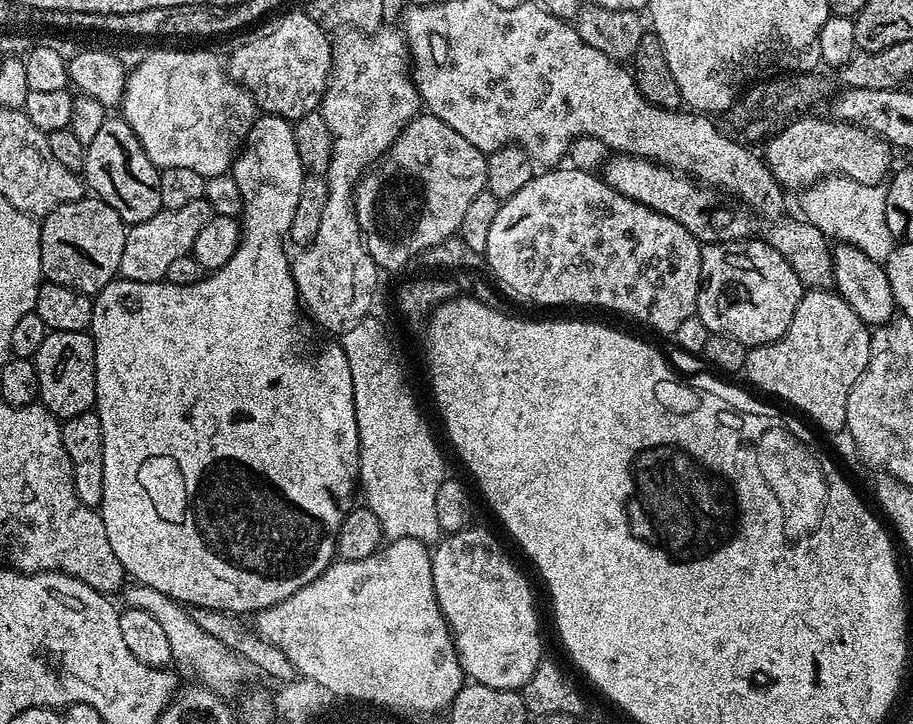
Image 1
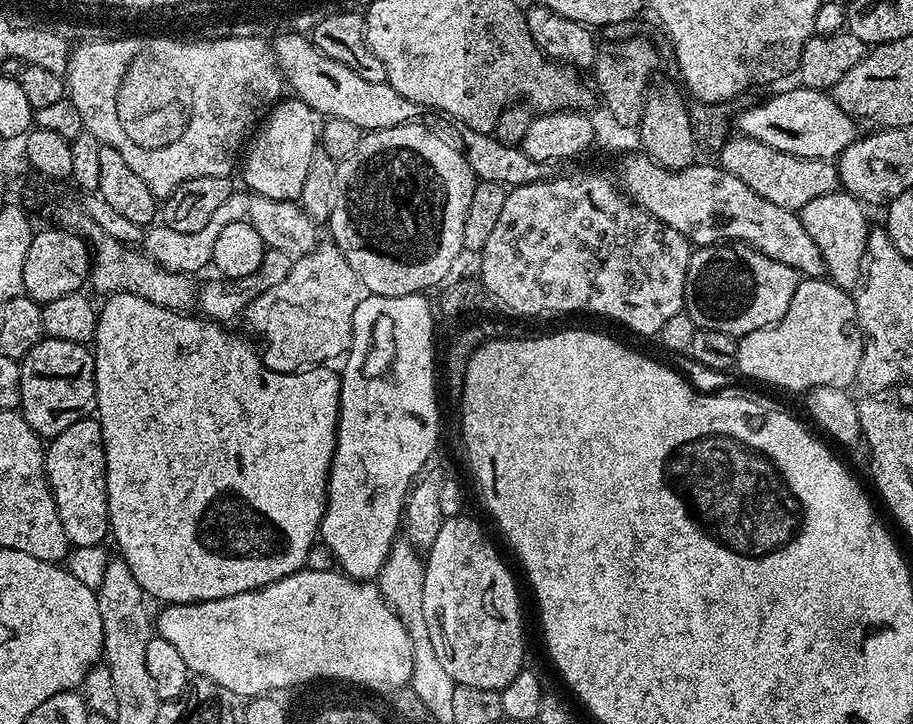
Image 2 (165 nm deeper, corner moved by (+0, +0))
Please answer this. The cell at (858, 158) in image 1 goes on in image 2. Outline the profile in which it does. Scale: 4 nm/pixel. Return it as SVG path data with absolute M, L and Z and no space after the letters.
M739 134L727 139L718 151L718 164L735 178L740 178L746 186L776 206L799 210L806 202L818 198L822 194L830 194L838 188L838 168L831 160L818 158L802 158L794 154L786 154L749 136Z

